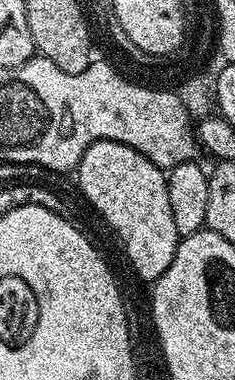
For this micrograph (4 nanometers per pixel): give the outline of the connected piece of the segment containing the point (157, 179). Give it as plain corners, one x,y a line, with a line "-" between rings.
103,139
103,145
96,147
107,147
107,218
103,220
104,226
109,226
121,243
129,242
129,253
141,275
162,275
167,265
171,265
179,242
175,220
171,218
171,201
167,201
166,172
143,157
143,153
131,149
131,145

